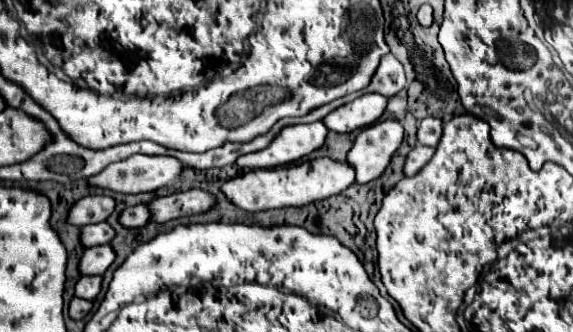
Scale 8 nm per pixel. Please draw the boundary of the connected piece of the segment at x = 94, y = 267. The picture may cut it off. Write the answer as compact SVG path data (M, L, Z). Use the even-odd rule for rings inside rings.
M98 245L90 247L82 253L78 269L80 275L104 275L104 271L110 267L114 261L114 251L110 245Z

